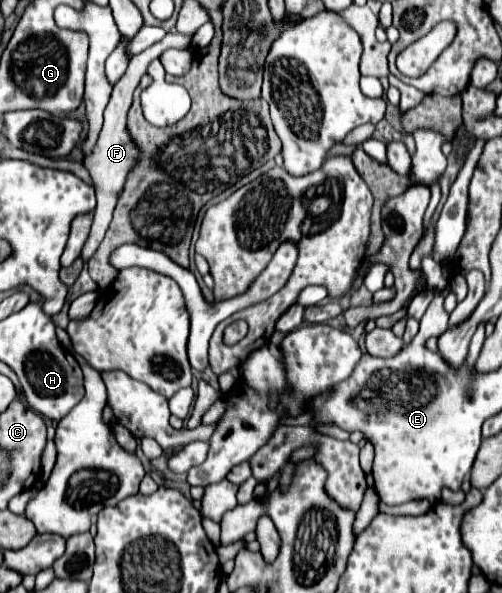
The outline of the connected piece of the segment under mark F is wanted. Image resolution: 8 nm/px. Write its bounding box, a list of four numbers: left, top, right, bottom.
[82,32,190,260]

